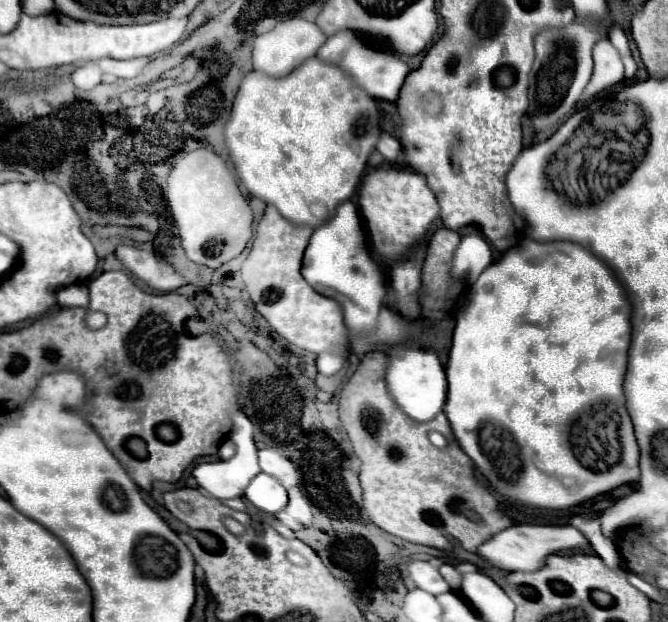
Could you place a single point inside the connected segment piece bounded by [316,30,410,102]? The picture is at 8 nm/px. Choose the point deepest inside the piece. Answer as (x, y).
(381, 74)

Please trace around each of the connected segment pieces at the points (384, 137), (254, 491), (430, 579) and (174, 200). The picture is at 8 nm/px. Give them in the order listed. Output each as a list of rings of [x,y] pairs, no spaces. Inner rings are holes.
[[[382,132],[380,138],[378,138],[378,144],[376,144],[376,150],[388,160],[388,162],[394,162],[396,156],[400,154],[400,142],[396,138],[392,138],[388,132]]]
[[[258,474],[246,488],[244,496],[252,506],[256,506],[258,510],[266,514],[276,514],[278,510],[282,510],[288,504],[284,486],[268,474]]]
[[[410,562],[408,570],[410,570],[410,578],[414,580],[416,588],[420,588],[420,590],[426,590],[434,596],[450,590],[450,586],[440,576],[440,572],[434,566],[430,566],[428,562]]]
[[[208,148],[194,150],[172,166],[166,198],[182,238],[182,248],[196,264],[218,268],[236,258],[252,238],[252,210],[248,200],[238,190],[236,178],[226,162]]]

